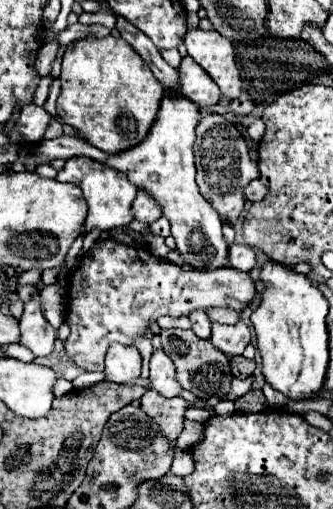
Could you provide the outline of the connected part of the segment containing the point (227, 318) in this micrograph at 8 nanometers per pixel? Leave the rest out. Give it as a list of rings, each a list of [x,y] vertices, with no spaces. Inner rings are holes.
[[[209,308],[207,316],[211,322],[221,322],[221,324],[237,324],[239,322],[239,312],[231,308]]]

